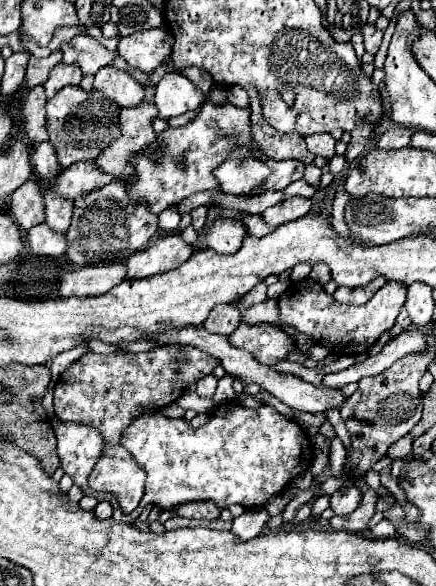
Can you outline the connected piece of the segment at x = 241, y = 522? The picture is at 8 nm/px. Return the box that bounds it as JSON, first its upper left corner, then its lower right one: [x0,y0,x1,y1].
[231,508,269,540]

